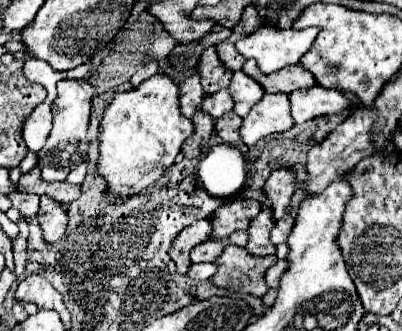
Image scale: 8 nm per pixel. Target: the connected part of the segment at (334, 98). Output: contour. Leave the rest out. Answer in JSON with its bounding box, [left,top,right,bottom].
[288,85,352,125]

